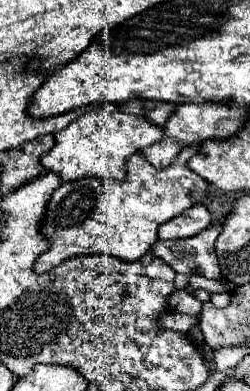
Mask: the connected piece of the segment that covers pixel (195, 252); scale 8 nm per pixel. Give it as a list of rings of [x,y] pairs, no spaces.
[[[216,223],[202,233],[178,239],[178,241],[164,241],[158,239],[150,253],[166,261],[176,273],[198,273],[208,279],[220,279],[220,263],[216,257],[214,241],[222,229],[222,223]]]

